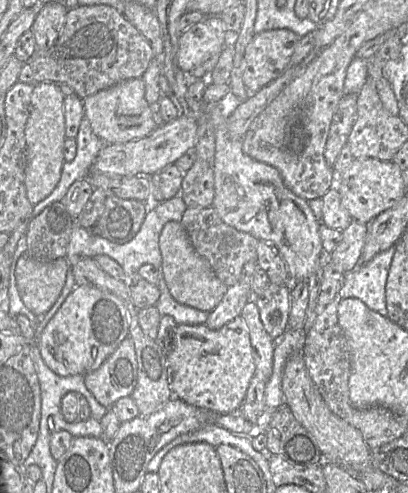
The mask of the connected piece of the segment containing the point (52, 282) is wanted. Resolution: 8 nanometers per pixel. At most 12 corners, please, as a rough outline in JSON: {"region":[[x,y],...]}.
{"region":[[21,255],[16,286],[37,317],[47,313],[66,281],[66,258]]}

